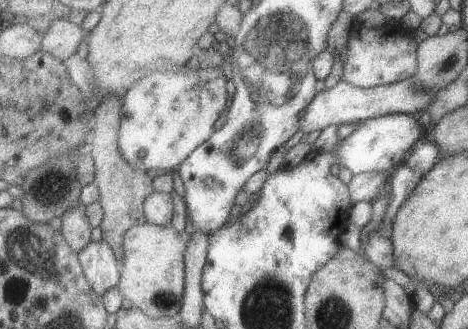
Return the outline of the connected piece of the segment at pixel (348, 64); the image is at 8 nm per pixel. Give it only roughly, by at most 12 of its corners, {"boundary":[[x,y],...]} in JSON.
{"boundary":[[386,26],[348,31],[340,79],[373,88],[411,78],[416,40]]}

